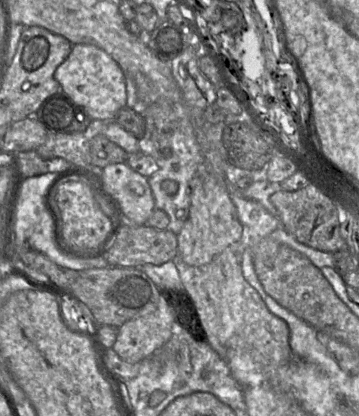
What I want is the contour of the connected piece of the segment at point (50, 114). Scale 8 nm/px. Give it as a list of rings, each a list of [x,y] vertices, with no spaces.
[[[62,90],[48,97],[36,111],[48,133],[88,133],[92,119]]]

